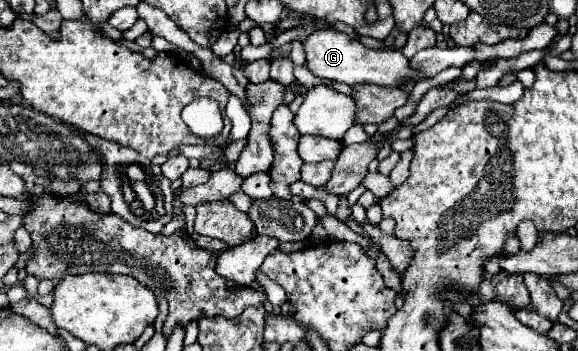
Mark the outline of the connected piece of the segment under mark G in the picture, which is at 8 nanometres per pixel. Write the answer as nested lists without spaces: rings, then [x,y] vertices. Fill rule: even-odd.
[[[315,29],[305,41],[305,67],[319,79],[329,79],[347,85],[359,83],[373,83],[383,87],[399,87],[405,77],[417,79],[417,71],[409,67],[409,59],[403,57],[401,51],[373,51],[367,49],[357,39],[351,39],[347,33],[337,29]]]

